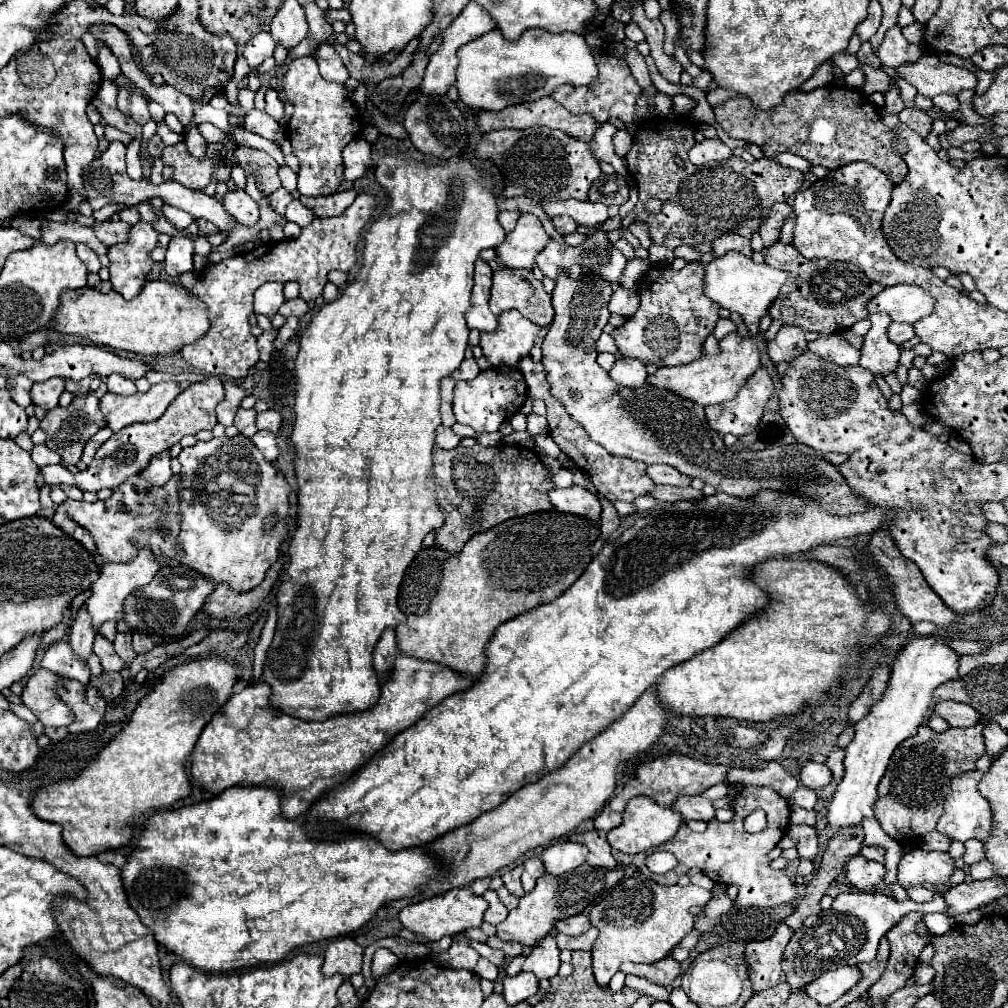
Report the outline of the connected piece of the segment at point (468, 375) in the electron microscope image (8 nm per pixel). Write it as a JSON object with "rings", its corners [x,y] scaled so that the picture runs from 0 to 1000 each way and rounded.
{"rings":[[[465,355],[465,357],[459,357],[457,363],[447,373],[451,377],[469,377],[473,371],[475,371],[475,363],[473,363],[471,355]]]}

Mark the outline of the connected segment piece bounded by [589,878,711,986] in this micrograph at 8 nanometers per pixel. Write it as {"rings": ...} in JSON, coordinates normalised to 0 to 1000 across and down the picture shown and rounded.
{"rings":[[[618,871],[584,905],[594,929],[588,937],[588,966],[594,978],[602,978],[616,954],[648,956],[666,946],[666,942],[688,923],[686,899],[697,899],[705,885],[689,877],[656,879],[644,871]]]}

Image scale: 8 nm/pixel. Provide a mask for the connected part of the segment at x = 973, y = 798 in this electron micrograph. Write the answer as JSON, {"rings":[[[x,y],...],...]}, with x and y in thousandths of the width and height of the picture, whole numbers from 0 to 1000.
{"rings":[[[965,764],[961,768],[953,768],[943,776],[943,788],[936,798],[936,810],[930,815],[930,823],[934,827],[939,827],[943,833],[959,835],[961,831],[969,831],[977,835],[983,829],[983,819],[985,819],[985,808],[983,808],[983,798],[971,788],[969,778],[973,774],[973,766]]]}

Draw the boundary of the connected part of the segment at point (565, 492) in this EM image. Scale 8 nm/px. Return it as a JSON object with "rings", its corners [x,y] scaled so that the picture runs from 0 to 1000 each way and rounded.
{"rings":[[[572,480],[564,484],[551,482],[545,486],[545,496],[555,508],[566,508],[566,510],[580,512],[588,518],[594,518],[594,510],[596,510],[594,496],[588,488],[580,486],[578,482],[572,482]]]}

